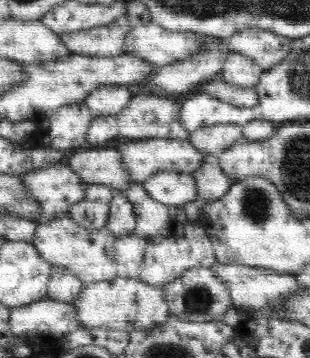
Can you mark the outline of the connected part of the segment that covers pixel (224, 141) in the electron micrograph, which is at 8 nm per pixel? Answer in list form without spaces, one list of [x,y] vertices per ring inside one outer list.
[[[218,123],[190,132],[189,143],[201,152],[215,156],[230,145],[244,140],[243,126],[235,123]]]

